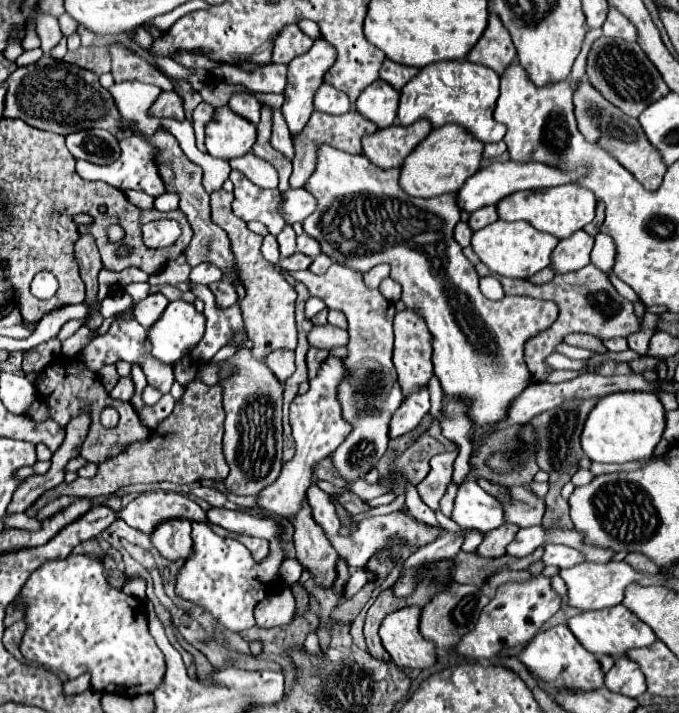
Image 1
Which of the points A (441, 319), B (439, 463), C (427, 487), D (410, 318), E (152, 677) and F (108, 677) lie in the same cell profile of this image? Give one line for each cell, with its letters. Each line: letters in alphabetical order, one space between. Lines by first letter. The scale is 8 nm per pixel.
A
B C
D
E F

